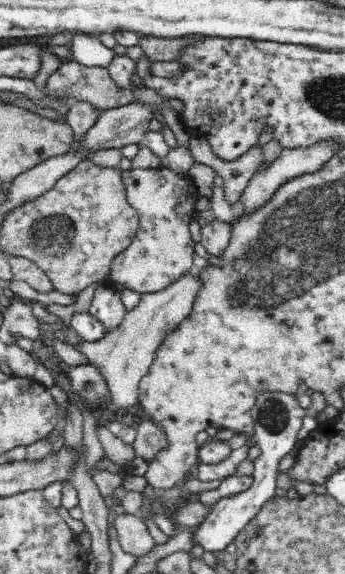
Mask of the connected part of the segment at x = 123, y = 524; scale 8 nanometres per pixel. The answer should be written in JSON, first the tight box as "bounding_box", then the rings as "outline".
{"bounding_box":[113,514,155,557],"outline":[[[120,514],[114,518],[113,526],[124,552],[139,557],[154,548],[155,541],[148,531],[148,526],[138,514]]]}

